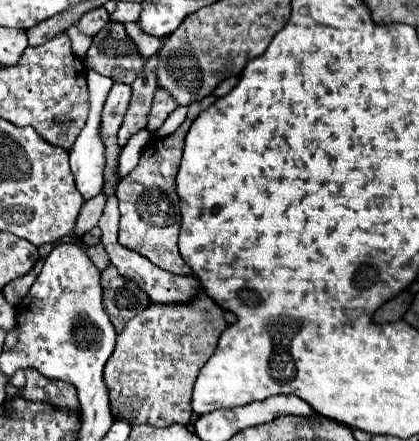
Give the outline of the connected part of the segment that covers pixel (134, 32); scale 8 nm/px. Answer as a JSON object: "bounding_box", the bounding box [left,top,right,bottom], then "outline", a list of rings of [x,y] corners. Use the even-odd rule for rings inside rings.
{"bounding_box":[124,23,162,59],"outline":[[[126,23],[124,27],[126,27],[126,35],[136,43],[138,53],[140,53],[142,59],[150,59],[160,49],[162,41],[156,39],[156,37],[152,37],[152,35],[144,35],[140,31],[140,27],[136,27],[136,23]]]}

